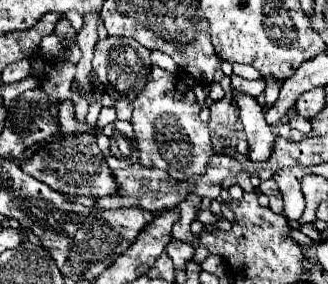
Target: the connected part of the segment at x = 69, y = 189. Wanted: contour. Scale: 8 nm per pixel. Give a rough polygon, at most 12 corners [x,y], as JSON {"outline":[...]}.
{"outline":[[90,133],[38,149],[22,171],[64,195],[116,193]]}

